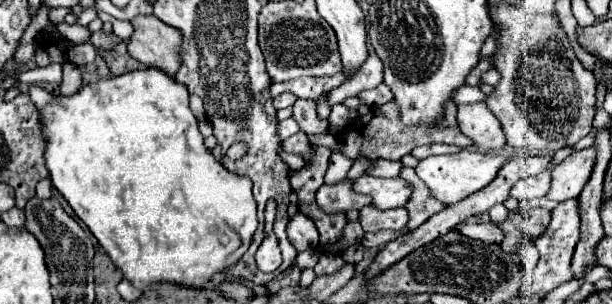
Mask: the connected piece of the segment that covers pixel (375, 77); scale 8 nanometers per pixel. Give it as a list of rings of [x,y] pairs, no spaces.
[[[370,55],[358,75],[354,75],[352,79],[348,79],[346,83],[342,83],[340,87],[336,87],[336,89],[332,89],[332,91],[328,93],[328,97],[330,97],[328,101],[330,101],[330,105],[336,105],[336,103],[344,101],[346,97],[358,95],[358,93],[364,91],[364,89],[374,89],[374,87],[378,87],[378,85],[382,83],[382,79],[384,79],[382,61],[380,61],[376,55]]]

